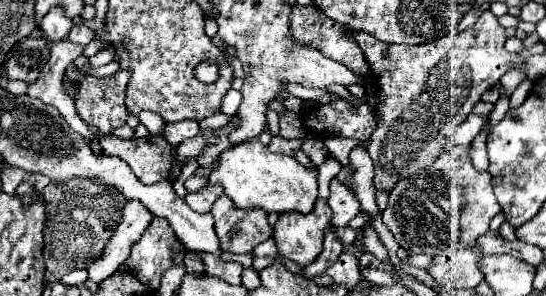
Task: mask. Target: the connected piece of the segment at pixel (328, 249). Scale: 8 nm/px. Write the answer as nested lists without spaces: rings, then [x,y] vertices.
[[[329,226],[327,232],[325,232],[325,238],[323,238],[323,250],[321,250],[321,254],[317,256],[317,260],[313,264],[309,264],[309,266],[303,268],[303,274],[301,276],[313,278],[313,276],[321,274],[325,268],[329,268],[337,260],[337,256],[341,252],[343,252],[343,242],[335,234],[335,228]]]

